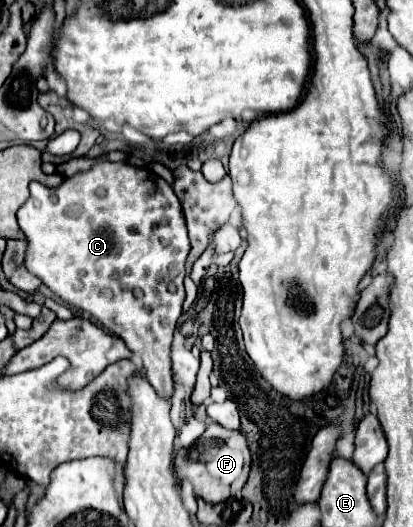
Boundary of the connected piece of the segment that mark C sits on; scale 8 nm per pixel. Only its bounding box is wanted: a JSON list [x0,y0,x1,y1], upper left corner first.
[18,161,190,399]

